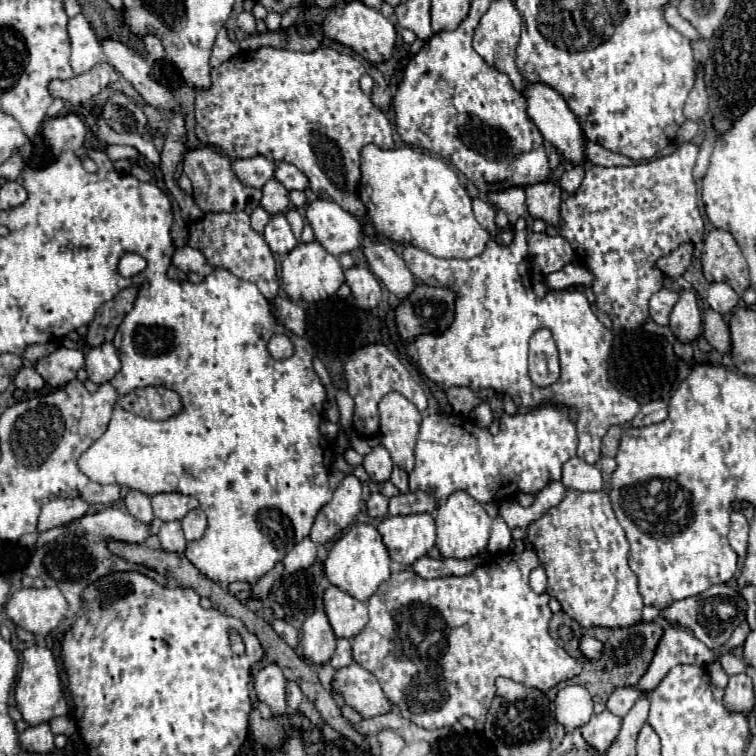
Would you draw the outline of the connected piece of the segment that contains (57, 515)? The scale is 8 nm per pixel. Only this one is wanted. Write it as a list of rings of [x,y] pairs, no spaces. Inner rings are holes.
[[[55,498],[43,504],[39,522],[37,522],[37,532],[45,532],[49,528],[67,524],[71,520],[81,518],[87,512],[89,504],[83,502],[81,498]]]

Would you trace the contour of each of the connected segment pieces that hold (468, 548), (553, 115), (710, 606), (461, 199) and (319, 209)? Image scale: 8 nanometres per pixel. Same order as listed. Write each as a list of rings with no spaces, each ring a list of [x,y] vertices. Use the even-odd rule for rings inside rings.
[[[457,490],[449,496],[449,500],[437,508],[437,542],[435,546],[441,550],[443,558],[473,558],[481,550],[487,548],[489,532],[491,532],[491,518],[483,510],[483,506],[471,498],[467,492]]]
[[[543,82],[527,84],[527,88],[521,92],[521,96],[527,102],[527,116],[535,122],[535,126],[539,128],[543,138],[547,142],[551,142],[569,162],[583,164],[585,162],[585,136],[583,136],[583,130],[579,128],[579,122],[575,120],[575,114],[569,110],[567,102],[563,100],[563,96]]]
[[[717,584],[697,596],[691,596],[691,598],[685,598],[685,600],[679,600],[679,602],[667,606],[665,610],[661,610],[661,616],[671,624],[679,624],[679,626],[693,630],[693,634],[701,642],[705,642],[707,648],[713,650],[713,648],[721,648],[729,640],[731,632],[743,622],[743,618],[745,618],[743,610],[747,610],[745,606],[747,606],[747,602],[739,590],[735,590],[727,584]]]
[[[369,144],[361,152],[361,172],[363,176],[359,184],[359,196],[367,204],[367,214],[377,234],[383,234],[393,242],[411,244],[437,258],[475,258],[483,252],[489,234],[475,220],[471,198],[467,190],[459,184],[455,170],[445,160],[431,156],[429,152],[419,152],[419,148],[411,146],[381,150]]]
[[[313,200],[307,206],[307,220],[315,232],[315,240],[319,244],[323,244],[323,248],[327,248],[327,252],[339,256],[345,252],[351,252],[355,248],[361,246],[361,230],[363,230],[363,220],[351,216],[349,212],[345,212],[339,204],[331,202],[331,200]]]

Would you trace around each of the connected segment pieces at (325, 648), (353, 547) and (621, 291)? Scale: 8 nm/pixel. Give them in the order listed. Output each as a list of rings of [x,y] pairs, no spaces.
[[[323,610],[313,612],[305,622],[303,622],[303,638],[301,638],[301,648],[303,656],[311,660],[313,664],[327,664],[335,652],[335,634],[329,626],[329,620]]]
[[[355,524],[329,550],[329,556],[325,560],[325,576],[339,590],[365,602],[377,592],[377,588],[383,582],[389,580],[391,576],[389,564],[391,564],[391,558],[377,528],[373,528],[371,524]]]
[[[687,142],[687,144],[681,144],[673,154],[665,156],[665,158],[653,158],[649,162],[643,162],[643,164],[633,164],[633,166],[627,166],[627,168],[603,168],[603,166],[593,166],[593,164],[587,164],[587,172],[585,172],[585,178],[579,186],[579,190],[571,196],[567,196],[563,202],[561,202],[561,224],[559,224],[559,234],[571,244],[571,248],[575,250],[577,254],[577,260],[593,274],[593,294],[597,298],[597,308],[599,310],[605,310],[613,322],[613,330],[615,332],[621,332],[621,330],[635,330],[639,326],[643,326],[649,318],[649,298],[659,292],[663,288],[663,282],[665,282],[665,276],[661,270],[655,268],[655,262],[667,254],[671,254],[679,244],[683,242],[701,242],[703,240],[703,218],[701,218],[701,212],[697,208],[697,182],[693,178],[693,166],[695,166],[695,158],[697,158],[697,152],[699,152],[699,146]]]

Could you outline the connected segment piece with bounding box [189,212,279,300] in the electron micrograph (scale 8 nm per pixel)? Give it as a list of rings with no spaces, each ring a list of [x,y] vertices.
[[[209,212],[209,214],[205,214],[205,218],[191,224],[189,244],[193,248],[199,248],[207,256],[207,260],[213,268],[225,268],[231,274],[235,274],[237,278],[253,282],[267,300],[273,300],[277,296],[279,282],[277,282],[277,268],[275,268],[273,252],[269,250],[263,236],[257,234],[249,226],[247,212],[229,212],[229,214],[227,212],[221,212],[221,214]]]

